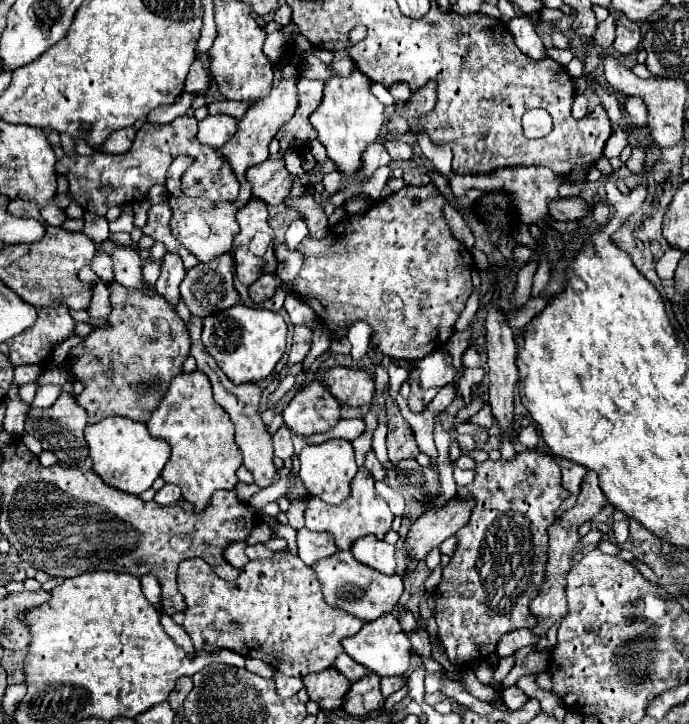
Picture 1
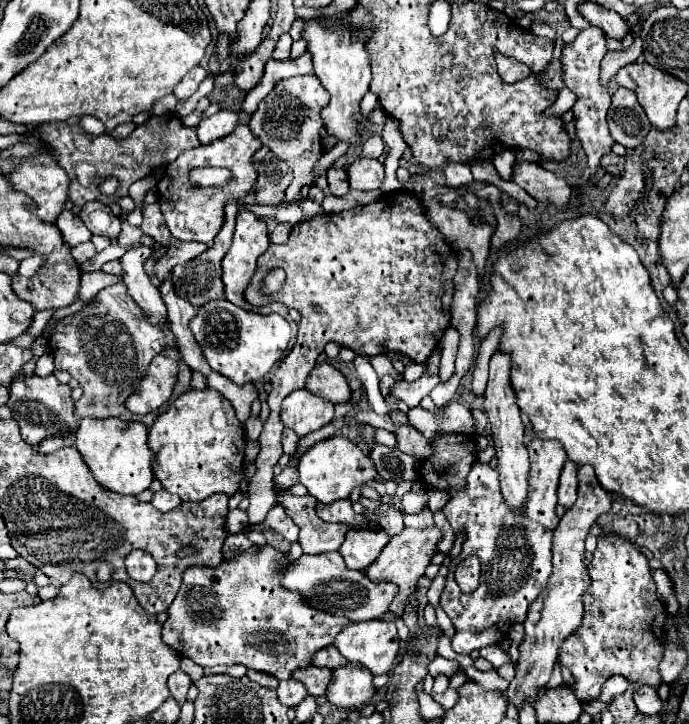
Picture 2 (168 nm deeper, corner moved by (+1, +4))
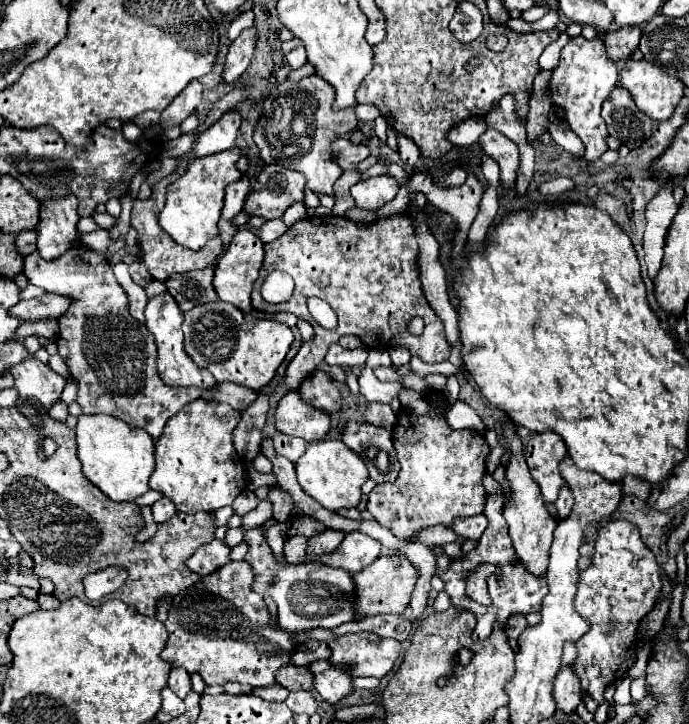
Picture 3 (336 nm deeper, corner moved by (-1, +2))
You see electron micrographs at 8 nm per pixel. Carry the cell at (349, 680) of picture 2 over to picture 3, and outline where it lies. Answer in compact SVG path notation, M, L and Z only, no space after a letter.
M314 661L308 665L310 673L314 675L314 691L330 705L338 703L342 697L346 697L348 693L352 693L352 675L346 673L346 667L334 667L330 665L330 661Z

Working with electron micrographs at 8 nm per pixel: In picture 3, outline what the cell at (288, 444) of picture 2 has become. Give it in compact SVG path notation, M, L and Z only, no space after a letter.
M278 431L272 435L272 439L274 439L276 453L282 455L282 457L286 457L292 463L296 463L298 457L302 457L304 451L306 451L306 447L308 447L306 441L298 439L298 437L286 437L286 435L278 433Z

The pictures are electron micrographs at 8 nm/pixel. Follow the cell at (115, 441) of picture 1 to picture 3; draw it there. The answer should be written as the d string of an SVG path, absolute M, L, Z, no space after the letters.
M80 415L76 425L78 435L78 457L84 465L86 479L96 485L112 501L136 501L144 495L148 479L156 469L154 439L138 427L126 425L110 415Z

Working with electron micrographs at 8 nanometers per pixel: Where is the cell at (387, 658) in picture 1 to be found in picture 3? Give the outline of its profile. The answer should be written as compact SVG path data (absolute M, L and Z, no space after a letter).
M352 633L328 641L332 651L330 663L336 667L352 667L354 677L376 677L388 675L400 655L400 641L380 639L374 633Z

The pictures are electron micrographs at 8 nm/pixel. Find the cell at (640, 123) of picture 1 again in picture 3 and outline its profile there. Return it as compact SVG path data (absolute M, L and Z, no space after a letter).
M624 87L612 89L610 97L602 105L602 117L606 121L608 133L630 149L636 149L650 139L652 119L636 107Z

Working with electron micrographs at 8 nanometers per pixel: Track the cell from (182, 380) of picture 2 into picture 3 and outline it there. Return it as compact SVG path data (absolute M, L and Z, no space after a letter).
M74 247L64 253L60 259L44 261L38 251L24 257L24 275L36 287L42 287L50 293L64 295L70 299L68 311L60 317L60 331L56 337L58 353L66 361L70 375L78 381L78 405L82 413L106 413L126 421L128 425L140 427L152 435L156 441L162 435L162 429L170 417L174 417L186 403L202 395L196 387L166 387L158 377L156 369L156 345L154 335L146 329L144 323L136 321L128 311L128 297L124 289L116 283L110 263L106 257L88 247Z

